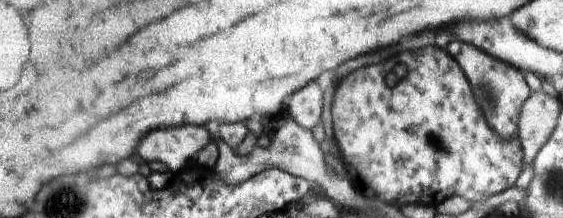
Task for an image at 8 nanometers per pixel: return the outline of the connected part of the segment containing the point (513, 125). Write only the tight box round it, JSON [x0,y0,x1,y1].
[447,41,531,141]

